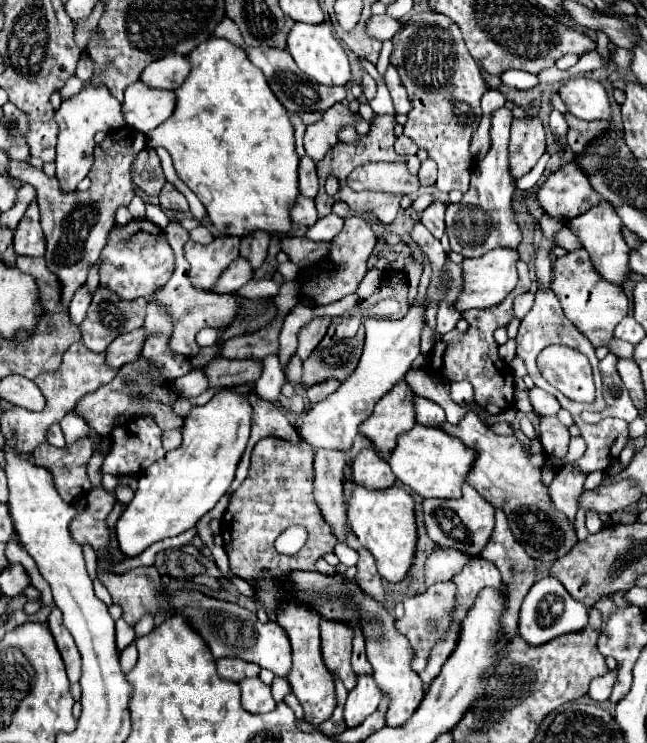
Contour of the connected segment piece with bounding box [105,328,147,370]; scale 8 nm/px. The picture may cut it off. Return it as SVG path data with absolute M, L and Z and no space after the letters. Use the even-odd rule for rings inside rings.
M143 328L129 332L129 334L123 334L123 336L117 336L105 350L105 364L109 368L117 370L123 364L127 364L129 360L137 358L143 348L145 338L147 338L147 332Z

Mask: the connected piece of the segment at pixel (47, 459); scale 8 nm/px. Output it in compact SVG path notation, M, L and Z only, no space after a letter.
M83 438L71 448L55 448L45 442L33 452L33 458L37 466L53 474L59 496L65 502L73 502L91 490L91 482L87 478L87 462L91 454L91 440Z

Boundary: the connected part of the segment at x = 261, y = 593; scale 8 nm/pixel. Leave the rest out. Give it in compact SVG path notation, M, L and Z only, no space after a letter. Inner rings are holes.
M269 570L261 572L263 576L255 582L255 604L257 604L257 616L261 622L267 622L271 614L277 614L279 606L285 602L295 602L299 606L305 606L325 620L335 620L341 624L347 624L349 628L359 628L365 636L365 650L367 660L373 666L373 678L387 698L387 726L399 726L405 724L411 718L411 712L419 706L419 700L423 700L423 682L421 676L411 668L413 660L413 648L397 628L395 618L391 612L377 602L373 596L361 590L355 580L345 578L343 574L321 574L321 572L305 572L305 570L293 570L285 578L271 576Z

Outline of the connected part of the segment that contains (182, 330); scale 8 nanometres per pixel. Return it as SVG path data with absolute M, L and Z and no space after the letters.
M169 220L165 232L167 232L167 240L169 240L171 248L175 250L175 272L173 272L171 280L155 294L155 302L171 316L171 324L175 328L169 338L169 348L175 354L183 354L183 356L191 358L199 352L195 334L205 326L211 326L211 328L227 326L237 314L237 302L229 294L213 296L211 292L201 292L201 290L193 288L189 282L189 262L185 260L185 254L183 254L183 246L189 240L189 232L179 224L179 220Z

